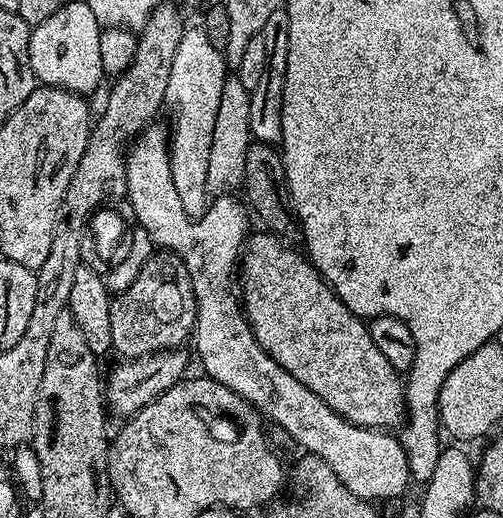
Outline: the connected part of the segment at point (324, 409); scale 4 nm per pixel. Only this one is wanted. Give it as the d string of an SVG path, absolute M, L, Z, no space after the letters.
M217 195L214 198L216 200L213 199L207 205L207 210L200 219L190 221L190 238L155 238L153 241L155 247L170 250L180 256L184 260L185 268L188 269L193 284L194 303L197 305L197 320L192 340L196 342L196 352L205 369L205 375L231 388L265 419L270 418L278 424L304 448L305 453L323 459L332 468L332 472L335 472L337 479L354 495L373 502L400 495L412 480L407 453L404 452L401 439L387 431L352 425L260 348L235 291L233 294L230 290L232 276L234 274L235 277L241 252L250 234L250 222L252 223L249 207L234 196L236 195Z

